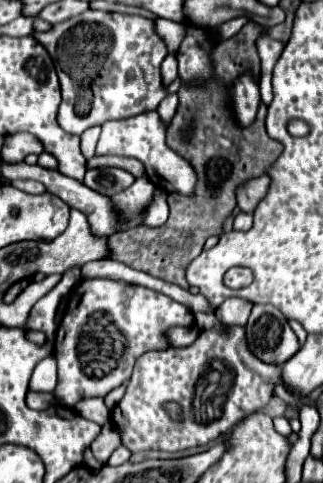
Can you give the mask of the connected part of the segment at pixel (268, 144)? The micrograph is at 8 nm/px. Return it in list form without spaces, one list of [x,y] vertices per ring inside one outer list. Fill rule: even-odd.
[[[248,21],[234,37],[220,41],[214,51],[210,53],[210,61],[214,61],[214,75],[212,79],[200,83],[198,87],[194,85],[182,85],[178,91],[180,97],[180,105],[178,105],[178,113],[172,117],[170,125],[168,125],[168,133],[166,133],[166,141],[168,145],[182,155],[184,159],[188,159],[192,163],[192,167],[198,173],[198,187],[196,187],[196,195],[194,197],[182,197],[182,195],[170,195],[168,203],[170,203],[170,217],[162,227],[136,227],[134,231],[124,231],[124,233],[114,233],[110,235],[110,249],[114,249],[114,259],[126,263],[128,267],[140,269],[144,273],[150,273],[152,277],[164,279],[168,283],[176,283],[184,289],[188,289],[188,281],[186,281],[186,267],[190,265],[190,261],[194,261],[204,247],[204,241],[210,235],[220,235],[222,233],[222,223],[228,215],[232,215],[232,211],[236,209],[236,189],[246,183],[248,179],[260,177],[264,175],[274,161],[280,157],[282,153],[282,143],[268,137],[266,129],[264,129],[264,117],[266,117],[266,105],[260,103],[256,119],[252,125],[242,127],[232,111],[230,105],[230,87],[232,83],[242,75],[242,73],[252,73],[254,79],[258,79],[260,75],[260,59],[258,59],[258,51],[256,51],[256,39],[264,35],[264,27]]]

